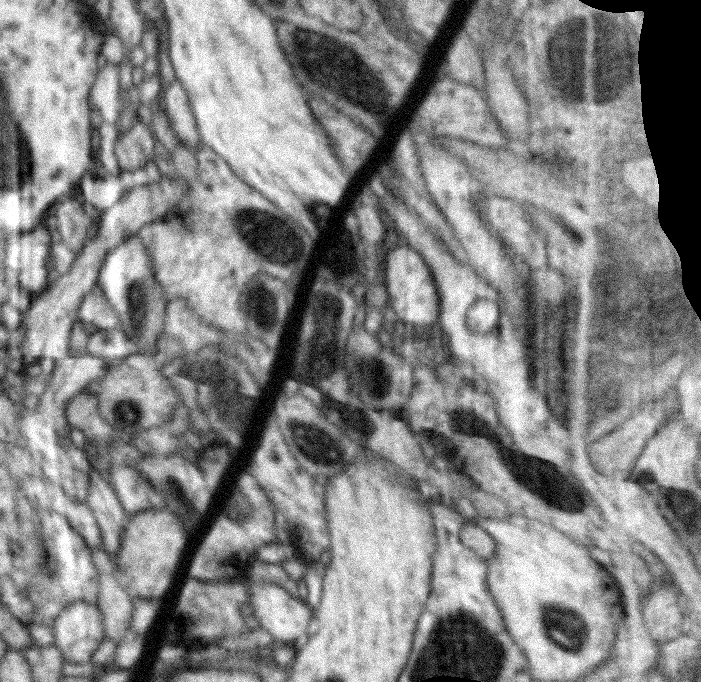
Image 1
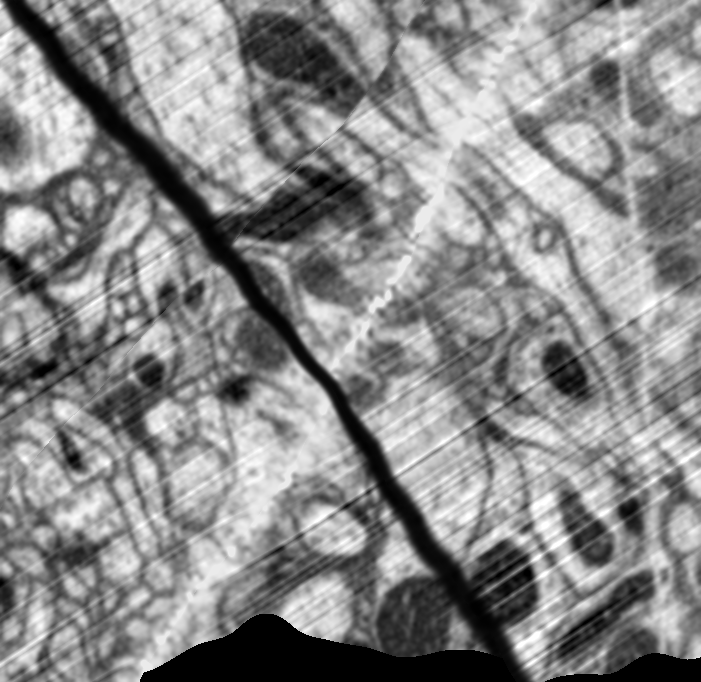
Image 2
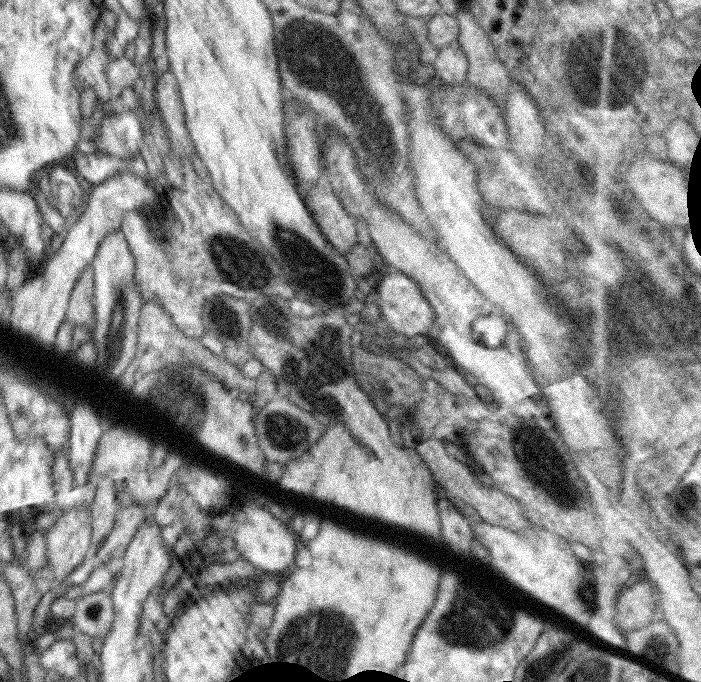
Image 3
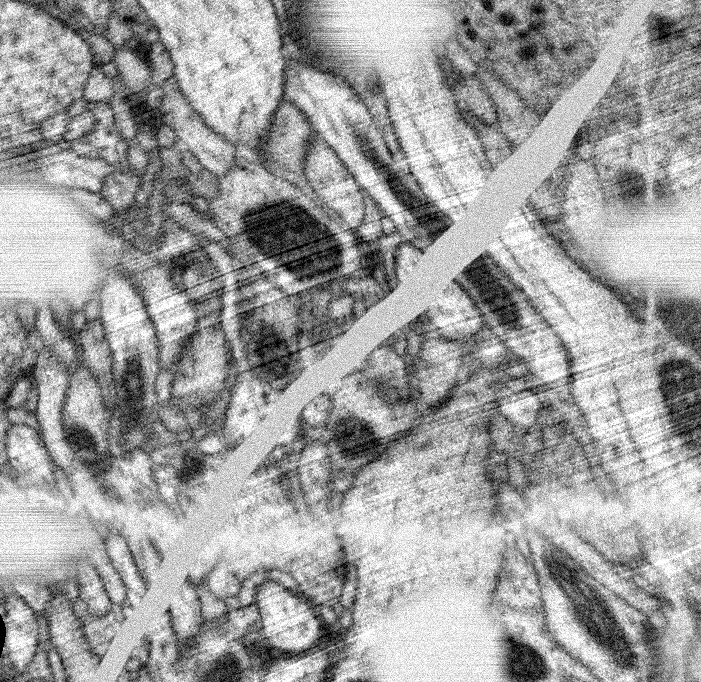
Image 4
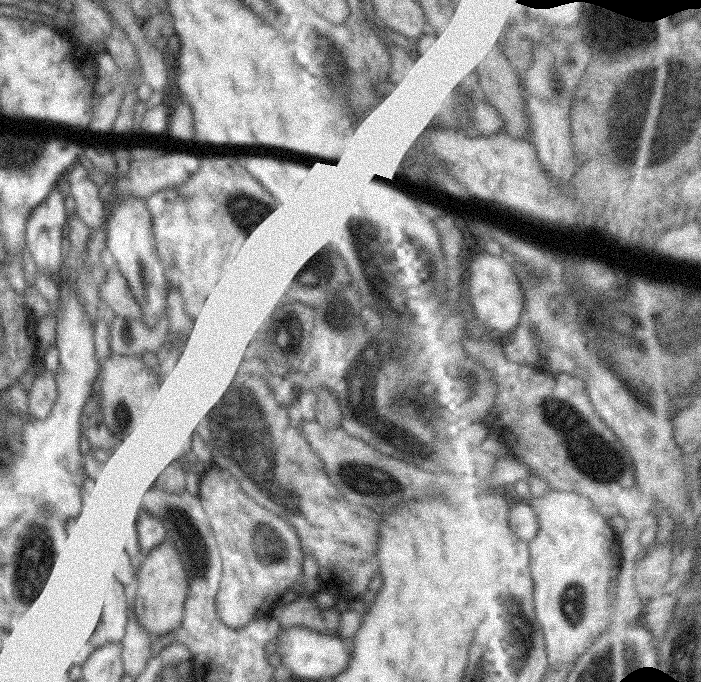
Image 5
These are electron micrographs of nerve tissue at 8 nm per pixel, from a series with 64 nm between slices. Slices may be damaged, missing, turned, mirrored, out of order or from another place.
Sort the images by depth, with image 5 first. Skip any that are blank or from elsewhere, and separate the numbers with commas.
5, 1, 3, 2, 4

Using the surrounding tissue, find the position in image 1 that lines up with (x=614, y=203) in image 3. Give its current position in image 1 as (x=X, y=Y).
(x=605, y=195)

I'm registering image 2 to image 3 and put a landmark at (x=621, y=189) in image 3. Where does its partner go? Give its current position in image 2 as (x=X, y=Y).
(x=644, y=90)

